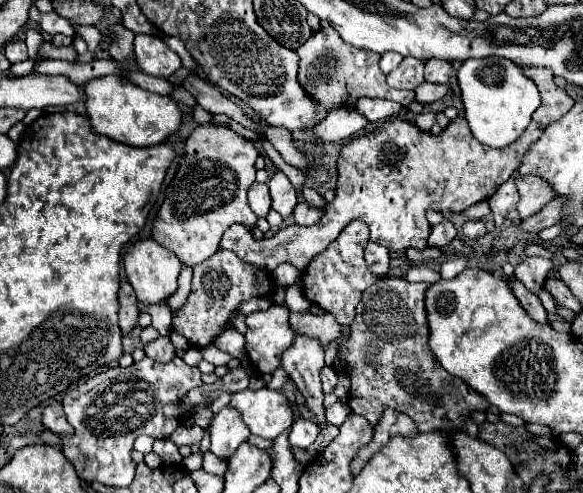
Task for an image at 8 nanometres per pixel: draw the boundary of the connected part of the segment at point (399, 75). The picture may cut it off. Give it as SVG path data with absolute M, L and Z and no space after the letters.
M405 57L401 61L401 65L387 75L387 83L395 89L415 89L417 85L421 85L425 81L423 65L425 63L415 57Z

